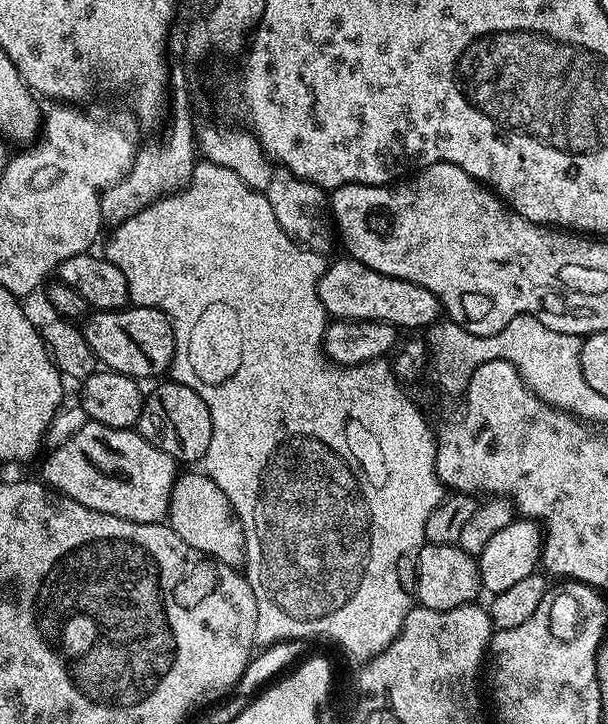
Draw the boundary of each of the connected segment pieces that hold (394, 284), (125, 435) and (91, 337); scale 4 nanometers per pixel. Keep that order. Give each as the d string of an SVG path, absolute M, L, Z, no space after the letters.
M351 258L336 260L327 265L318 282L318 298L328 311L329 317L338 320L377 320L393 324L397 330L404 328L424 328L435 325L441 319L442 309L438 298L426 290L426 286L416 286L402 278L390 278L370 270L362 262Z
M84 422L65 444L58 445L46 456L43 457L44 465L38 473L39 479L60 495L68 496L90 510L126 518L139 524L159 524L167 517L172 486L178 475L178 462L170 454L158 450L158 446L146 442L146 438L142 438L139 431Z
M129 306L113 312L93 311L83 321L82 331L86 342L90 342L90 350L94 350L97 361L107 371L132 376L137 382L144 382L147 376L160 376L169 371L172 366L172 355L176 353L176 339L172 333L172 320L162 310L157 308L142 308Z

